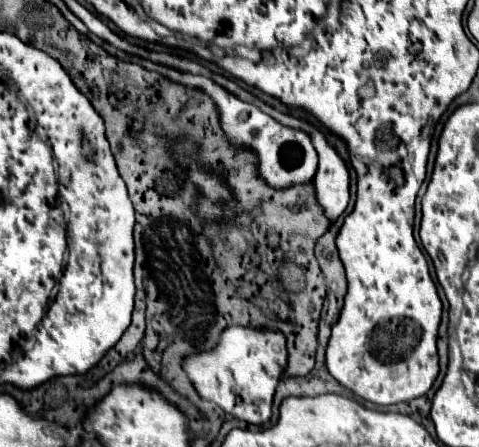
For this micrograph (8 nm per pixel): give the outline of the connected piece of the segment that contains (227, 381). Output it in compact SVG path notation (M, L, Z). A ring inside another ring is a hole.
M232 327L220 335L220 345L216 345L212 353L186 357L184 371L188 373L192 385L196 385L200 397L216 403L238 419L262 425L272 415L272 397L284 371L286 355L286 341L282 333L272 333L272 329L254 331ZM236 397L240 397L242 407L236 407Z

